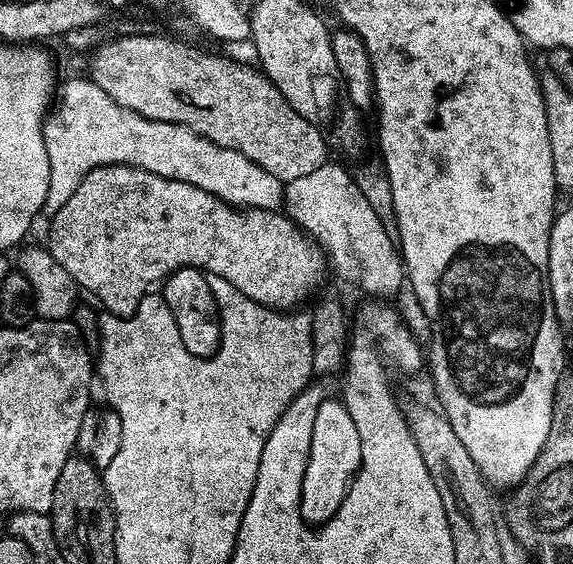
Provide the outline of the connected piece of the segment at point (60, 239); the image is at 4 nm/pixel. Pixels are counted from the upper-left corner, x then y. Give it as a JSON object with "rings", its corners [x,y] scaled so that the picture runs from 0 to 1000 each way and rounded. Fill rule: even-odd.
{"rings":[[[173,293],[168,300],[159,300],[148,314],[136,324],[136,332],[122,351],[103,369],[103,374],[89,383],[87,406],[84,410],[84,429],[80,440],[89,456],[96,459],[103,472],[141,514],[162,520],[171,532],[182,539],[180,553],[199,562],[229,562],[230,553],[241,544],[241,537],[260,516],[284,500],[304,480],[312,477],[347,477],[358,486],[372,491],[394,495],[422,523],[443,530],[443,537],[462,541],[468,548],[483,551],[510,551],[518,546],[522,534],[531,534],[551,512],[551,504],[565,491],[565,470],[569,477],[569,450],[524,401],[510,394],[510,387],[494,376],[475,371],[417,371],[394,358],[380,355],[372,342],[361,342],[347,335],[344,328],[332,328],[300,317],[290,317],[272,309],[255,307],[246,300],[236,300],[232,293]]]}

